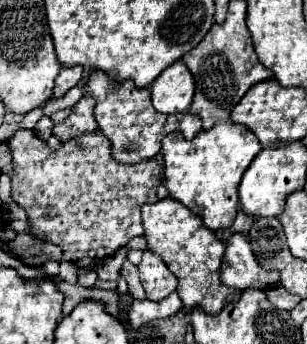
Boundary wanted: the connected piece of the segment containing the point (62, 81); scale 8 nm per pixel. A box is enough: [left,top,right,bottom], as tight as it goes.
[53,66,83,98]

